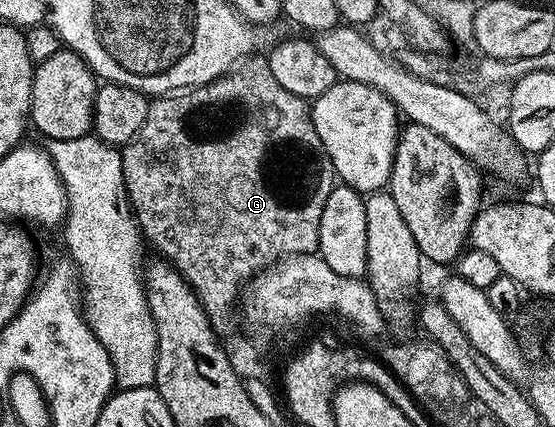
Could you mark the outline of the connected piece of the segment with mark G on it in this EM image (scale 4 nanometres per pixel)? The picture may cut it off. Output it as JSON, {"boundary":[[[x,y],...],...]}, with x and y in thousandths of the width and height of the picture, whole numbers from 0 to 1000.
{"boundary":[[[452,133],[434,152],[402,173],[371,201],[353,201],[333,215],[315,215],[305,225],[285,225],[270,239],[267,272],[252,300],[252,309],[236,333],[229,333],[220,351],[220,391],[223,426],[236,482],[254,522],[252,536],[261,564],[270,567],[315,623],[319,639],[357,696],[359,707],[416,707],[438,686],[436,667],[463,632],[477,628],[485,614],[499,604],[521,607],[524,600],[559,600],[571,588],[577,553],[577,506],[584,499],[584,468],[591,468],[598,426],[587,419],[598,391],[589,372],[587,351],[577,337],[577,319],[569,319],[566,290],[559,283],[553,232],[519,215],[519,206],[505,206],[505,187],[490,178],[490,159],[477,133]]]}

